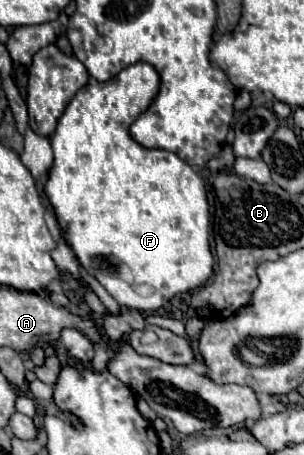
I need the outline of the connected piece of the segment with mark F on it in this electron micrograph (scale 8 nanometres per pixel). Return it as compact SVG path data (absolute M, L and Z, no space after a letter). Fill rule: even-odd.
M140 61L128 65L116 75L116 79L82 87L68 103L54 135L50 137L54 165L46 181L46 195L66 231L66 239L84 269L94 275L120 305L136 311L158 311L166 307L176 293L204 285L214 267L210 239L206 247L210 205L202 177L176 153L146 149L130 137L130 125L150 107L158 87L160 75L150 63ZM144 285L148 285L148 295L136 291L136 287Z

